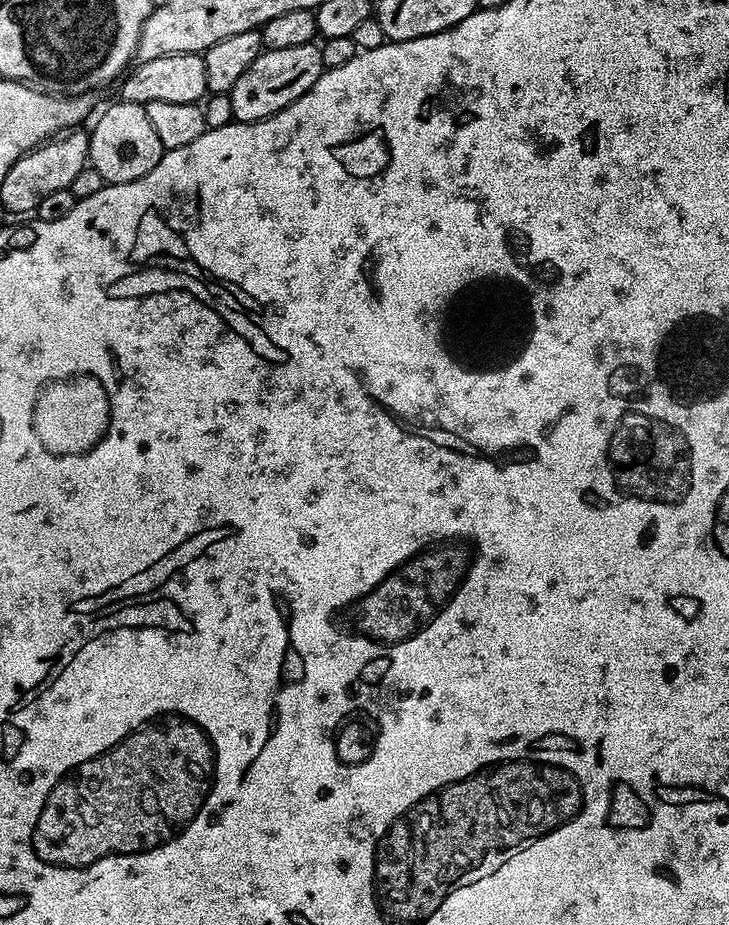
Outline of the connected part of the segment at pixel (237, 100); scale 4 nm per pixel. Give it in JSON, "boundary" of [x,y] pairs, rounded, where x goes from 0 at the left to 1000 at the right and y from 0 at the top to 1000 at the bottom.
{"boundary":[[[433,45],[414,50],[392,50],[392,54],[369,52],[358,55],[357,61],[348,63],[343,71],[337,71],[337,80],[332,80],[332,84],[321,89],[317,99],[311,101],[320,131],[342,134],[374,125],[377,121],[384,121],[409,106],[414,106],[414,102],[420,102],[420,97],[425,97],[425,93],[436,89],[444,76],[439,48]]]}

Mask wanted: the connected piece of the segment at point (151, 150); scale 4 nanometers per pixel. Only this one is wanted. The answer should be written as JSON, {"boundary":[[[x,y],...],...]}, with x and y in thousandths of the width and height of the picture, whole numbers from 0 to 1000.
{"boundary":[[[171,108],[158,111],[133,128],[121,149],[123,181],[140,188],[144,199],[184,197],[184,192],[206,188],[228,163],[222,154],[217,154],[217,144],[206,133],[206,128],[200,128],[198,114],[180,112]]]}

